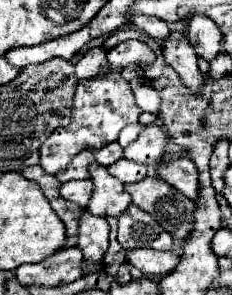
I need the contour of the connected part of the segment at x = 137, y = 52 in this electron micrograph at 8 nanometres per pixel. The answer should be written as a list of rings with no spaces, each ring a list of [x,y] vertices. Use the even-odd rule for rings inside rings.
[[[133,39],[129,42],[121,42],[107,51],[107,72],[105,74],[99,74],[89,80],[79,80],[75,98],[73,98],[71,124],[65,128],[57,128],[53,134],[49,134],[49,138],[39,148],[39,156],[41,156],[39,164],[45,172],[49,172],[53,176],[59,174],[61,170],[65,170],[69,166],[69,162],[81,150],[103,148],[105,144],[117,140],[119,130],[125,124],[137,122],[141,108],[135,104],[131,86],[127,80],[123,80],[121,72],[123,72],[123,68],[127,68],[131,64],[149,64],[149,62],[153,62],[153,58],[155,58],[155,52],[141,40]]]

